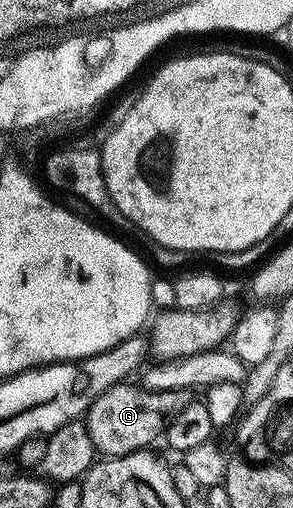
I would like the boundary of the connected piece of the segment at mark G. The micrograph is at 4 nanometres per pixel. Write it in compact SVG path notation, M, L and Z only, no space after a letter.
M119 383L102 391L94 399L88 412L82 420L88 435L92 440L92 446L97 454L105 458L121 457L127 453L138 453L152 447L157 440L161 440L162 434L168 428L168 422L194 400L193 394L187 389L180 390L150 390L143 384Z

